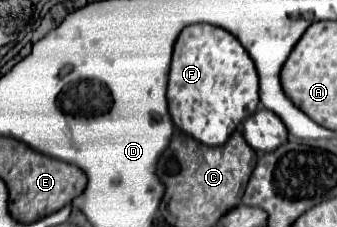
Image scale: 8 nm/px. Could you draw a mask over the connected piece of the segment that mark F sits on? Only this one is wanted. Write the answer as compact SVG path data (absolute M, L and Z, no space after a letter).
M215 25L185 27L173 47L167 85L169 115L175 127L199 143L217 147L241 125L259 105L259 79L255 65L243 45L225 29Z

